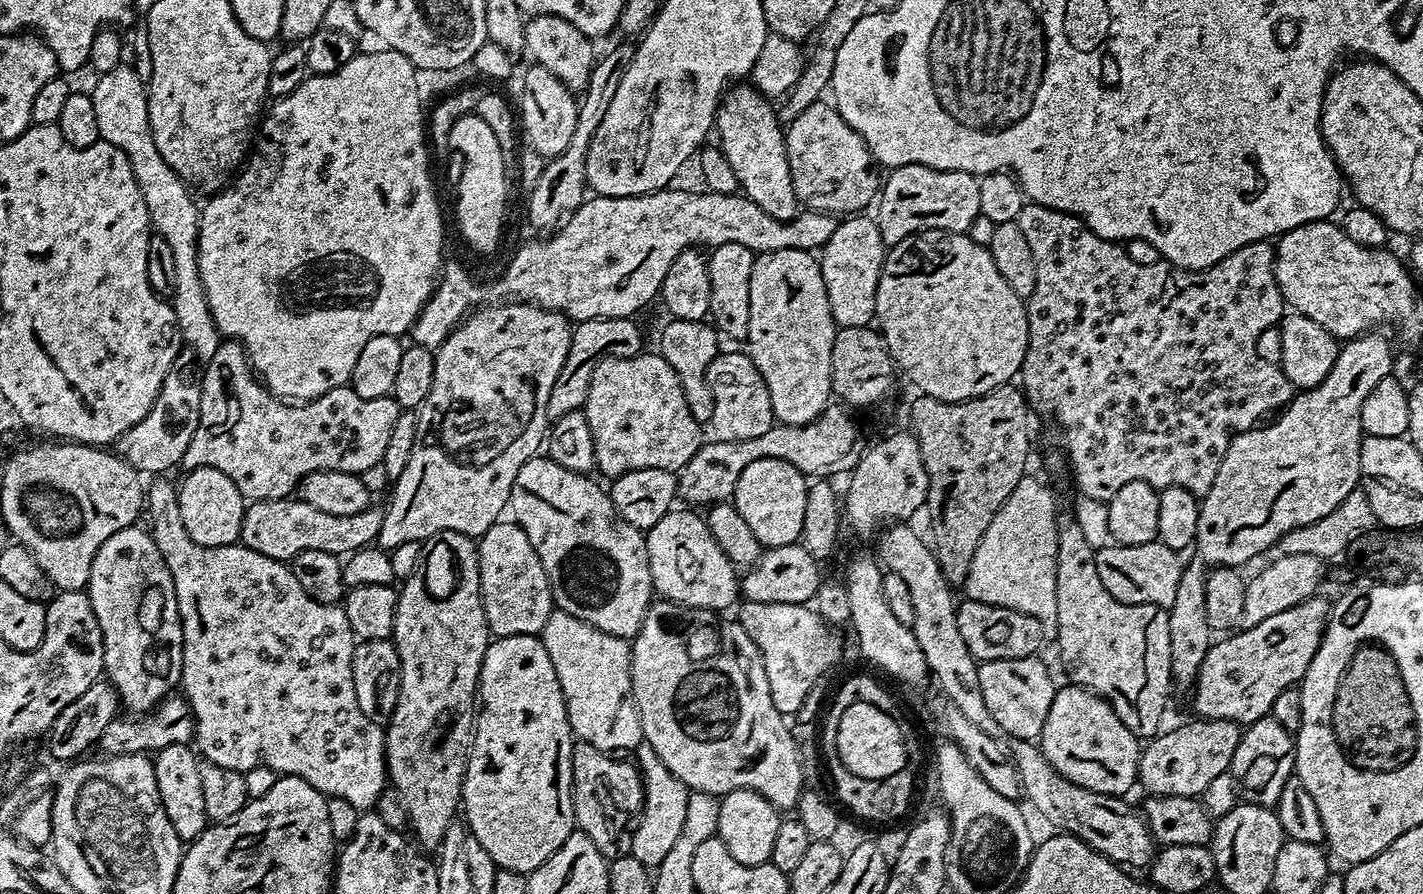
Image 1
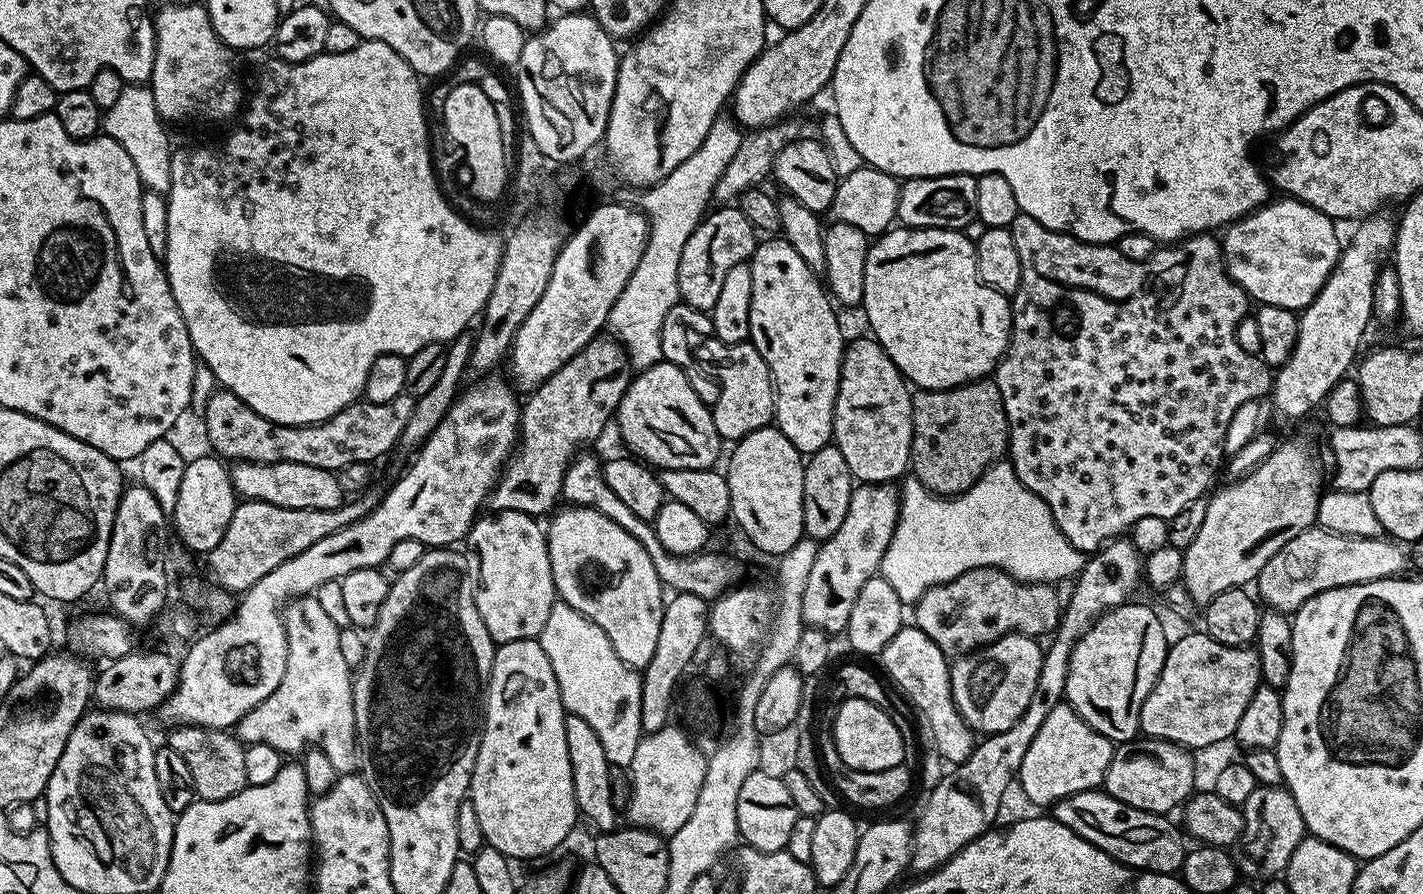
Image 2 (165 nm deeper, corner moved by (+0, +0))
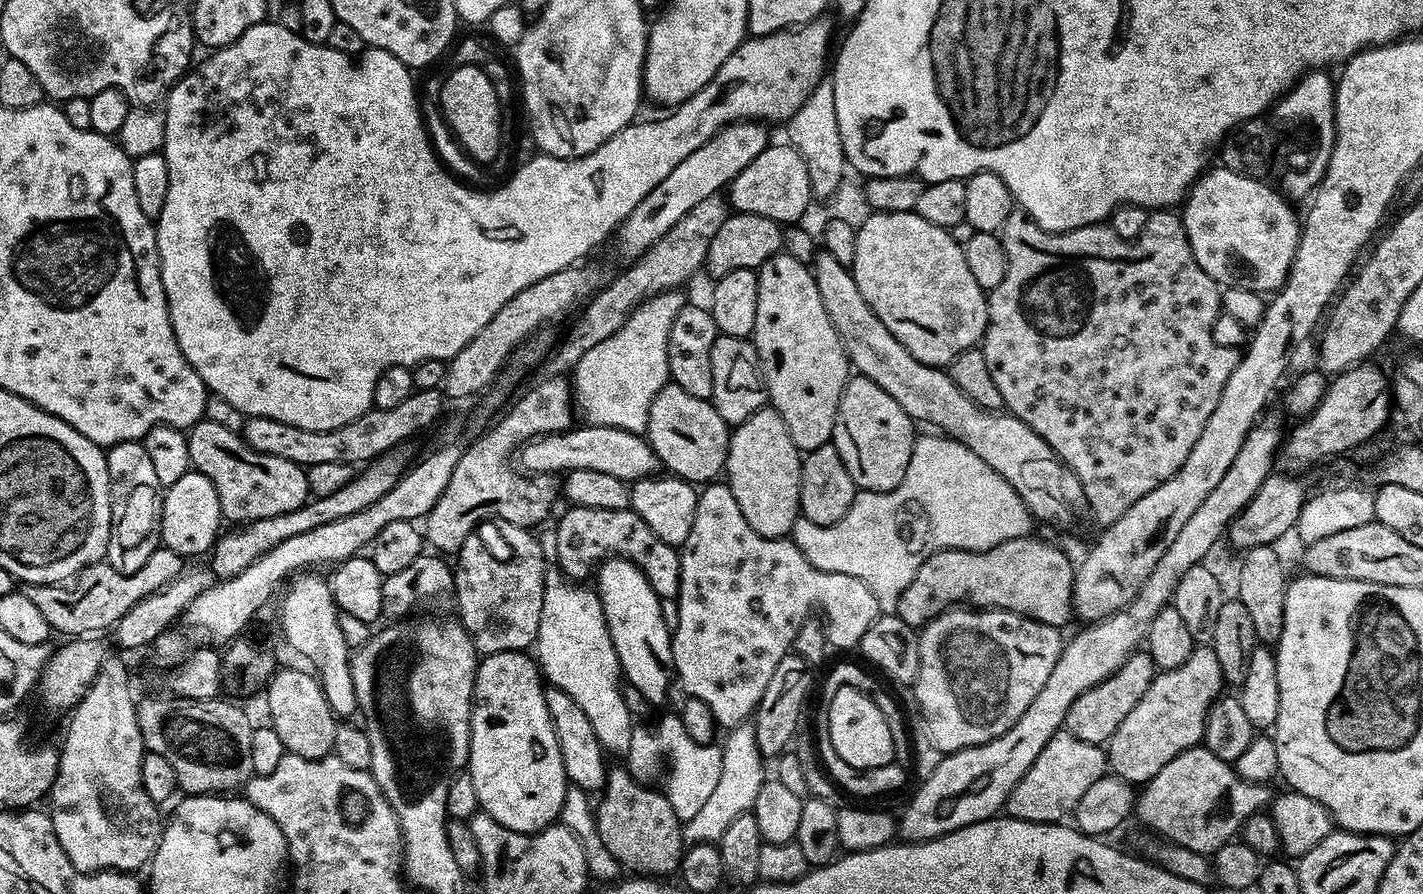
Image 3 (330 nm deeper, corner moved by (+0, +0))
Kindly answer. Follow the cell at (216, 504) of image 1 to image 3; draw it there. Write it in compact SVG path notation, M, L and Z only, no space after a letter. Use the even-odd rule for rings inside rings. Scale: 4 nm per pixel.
M190 470L182 474L178 482L167 485L163 498L164 513L160 519L160 538L163 547L174 550L179 556L185 558L200 556L204 551L207 553L222 532L220 529L222 513L216 485L201 472Z

